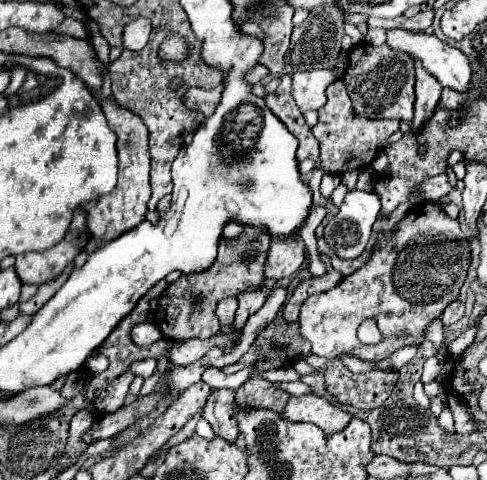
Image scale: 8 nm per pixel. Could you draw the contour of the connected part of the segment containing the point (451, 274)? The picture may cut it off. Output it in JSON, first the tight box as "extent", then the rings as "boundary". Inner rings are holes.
{"extent":[299,203,471,363],"boundary":[[[419,203],[413,209],[407,211],[407,215],[397,223],[395,233],[377,235],[377,245],[369,257],[369,261],[357,269],[355,273],[347,275],[341,279],[341,283],[325,293],[311,295],[303,305],[301,305],[301,315],[299,315],[299,325],[301,325],[301,335],[311,343],[311,353],[319,357],[339,357],[343,353],[359,357],[361,361],[377,363],[387,359],[393,351],[399,347],[415,345],[419,347],[423,343],[423,335],[435,317],[443,313],[443,309],[459,297],[459,289],[465,283],[467,269],[471,263],[471,247],[465,237],[465,233],[459,227],[457,219],[451,219],[443,209],[439,209],[437,203]],[[365,319],[375,319],[377,327],[385,335],[385,339],[377,345],[363,345],[357,339],[357,327]],[[401,331],[409,331],[409,337],[399,339],[397,335]]]}

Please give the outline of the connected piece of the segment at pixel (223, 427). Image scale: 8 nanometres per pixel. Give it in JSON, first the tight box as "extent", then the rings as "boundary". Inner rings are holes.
{"extent":[203,389,239,445],"boundary":[[[231,389],[213,391],[203,409],[203,419],[211,425],[217,437],[223,437],[227,443],[235,445],[239,437],[239,425],[233,411],[233,397],[235,397],[235,391]]]}

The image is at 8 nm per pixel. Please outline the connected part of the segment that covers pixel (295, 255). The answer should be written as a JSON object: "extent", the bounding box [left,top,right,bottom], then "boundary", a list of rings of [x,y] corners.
{"extent":[263,239,305,279],"boundary":[[[285,239],[285,243],[273,241],[267,249],[267,261],[263,267],[265,279],[283,279],[295,275],[303,265],[305,245],[301,239]]]}

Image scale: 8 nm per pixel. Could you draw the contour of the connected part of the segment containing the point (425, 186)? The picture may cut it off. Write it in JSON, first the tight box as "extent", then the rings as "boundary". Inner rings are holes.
{"extent":[419,173,453,201],"boundary":[[[443,173],[443,175],[437,175],[437,177],[425,179],[425,181],[419,185],[419,197],[421,197],[423,201],[439,201],[441,197],[449,195],[451,189],[453,189],[453,187],[449,185],[447,175]]]}

